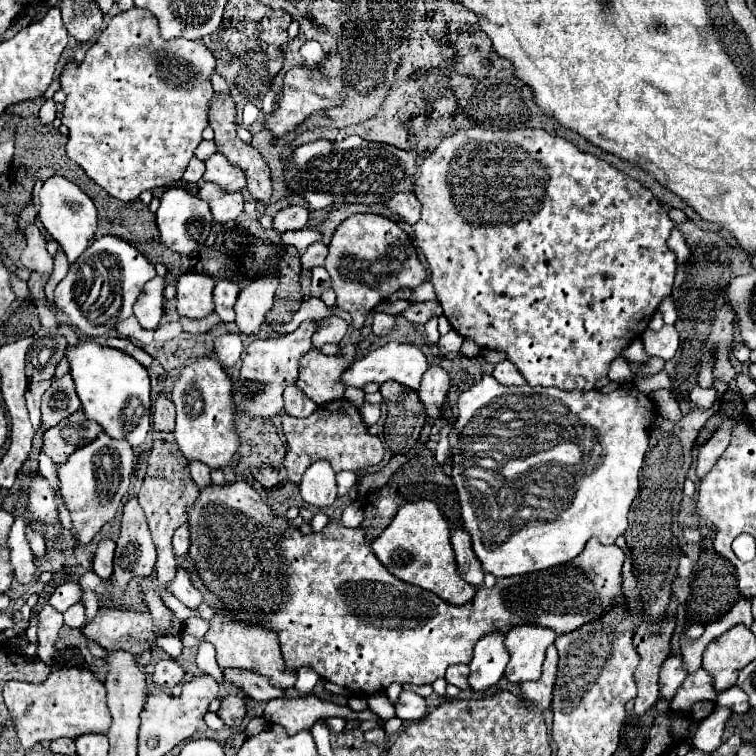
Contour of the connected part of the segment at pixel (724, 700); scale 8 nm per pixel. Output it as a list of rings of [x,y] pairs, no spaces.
[[[732,686],[724,692],[718,694],[718,706],[728,706],[732,708],[736,714],[748,714],[750,712],[750,704],[748,704],[748,696],[742,694],[742,688]]]

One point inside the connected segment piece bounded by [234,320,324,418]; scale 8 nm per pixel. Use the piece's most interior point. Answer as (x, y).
(269, 366)

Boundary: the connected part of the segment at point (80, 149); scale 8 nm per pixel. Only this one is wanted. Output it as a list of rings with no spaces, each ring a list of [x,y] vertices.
[[[132,8],[114,16],[96,44],[88,48],[82,64],[66,62],[60,74],[62,90],[66,92],[62,124],[70,128],[66,144],[68,158],[82,166],[88,178],[110,196],[122,202],[138,200],[144,190],[170,186],[180,180],[208,126],[208,104],[214,96],[210,84],[214,66],[216,58],[202,42],[186,38],[164,40],[152,12]]]

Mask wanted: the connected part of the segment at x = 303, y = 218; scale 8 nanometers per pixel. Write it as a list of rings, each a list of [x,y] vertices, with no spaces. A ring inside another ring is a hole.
[[[290,206],[290,208],[284,208],[280,210],[276,216],[274,216],[274,222],[272,222],[272,230],[276,232],[288,232],[288,230],[302,230],[308,222],[310,214],[306,208],[302,206]]]

